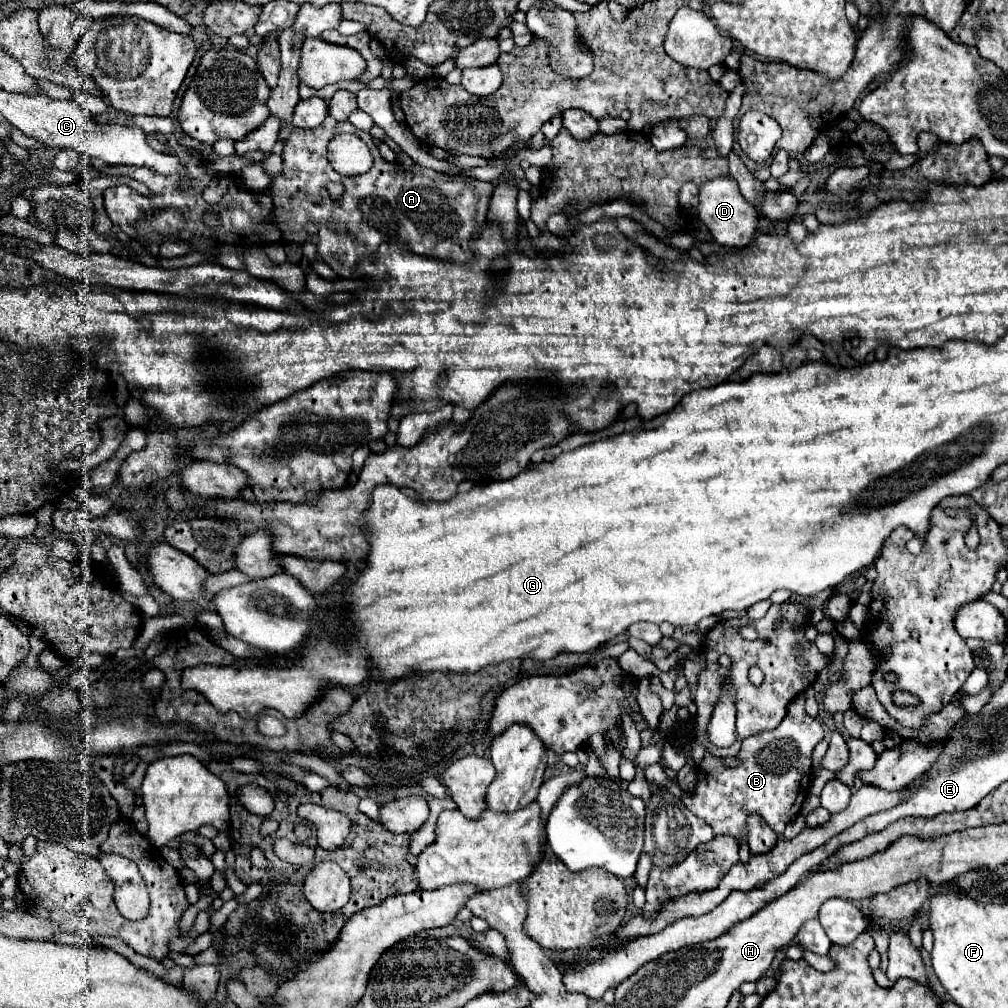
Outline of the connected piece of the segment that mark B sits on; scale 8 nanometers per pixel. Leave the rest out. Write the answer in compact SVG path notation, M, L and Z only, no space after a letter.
M799 695L787 709L785 719L773 731L763 731L743 739L739 767L723 767L721 759L705 753L699 765L699 783L693 793L683 795L683 803L691 813L705 819L715 835L745 837L745 819L749 813L759 813L775 833L783 833L785 825L799 815L803 801L809 795L811 783L811 753L823 739L824 733L818 717L805 713L805 695Z

